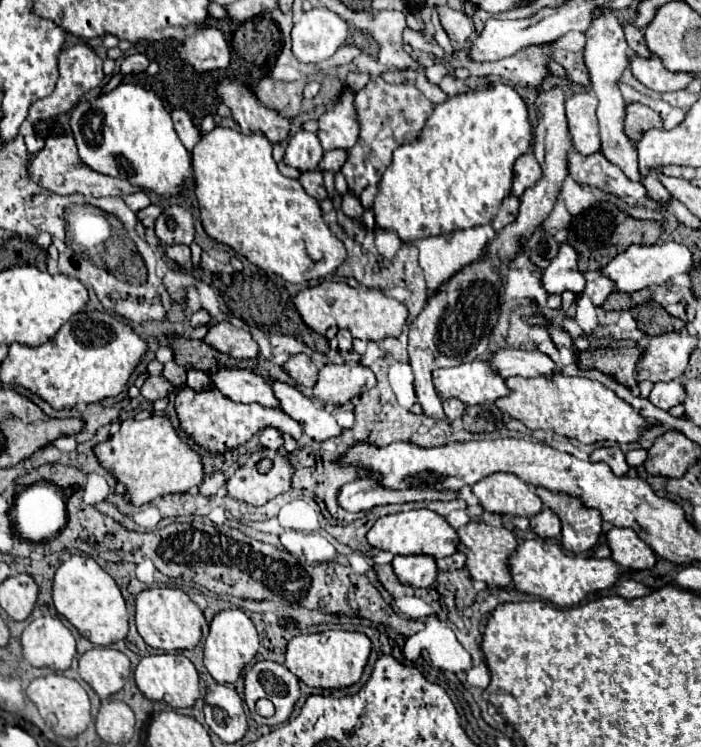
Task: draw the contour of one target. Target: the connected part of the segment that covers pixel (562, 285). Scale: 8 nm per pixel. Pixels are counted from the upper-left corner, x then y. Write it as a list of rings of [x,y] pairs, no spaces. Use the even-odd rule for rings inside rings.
[[[563,243],[559,249],[559,255],[555,257],[555,261],[551,261],[551,265],[545,269],[541,281],[543,281],[543,289],[547,291],[547,295],[561,295],[563,291],[573,291],[573,293],[581,293],[583,285],[585,285],[585,277],[583,273],[577,269],[577,253],[571,245]]]

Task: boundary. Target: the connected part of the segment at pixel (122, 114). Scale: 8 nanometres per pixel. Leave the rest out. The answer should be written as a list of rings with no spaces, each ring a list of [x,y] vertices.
[[[121,83],[109,93],[97,95],[93,99],[83,99],[73,111],[69,119],[71,131],[75,135],[77,147],[79,147],[79,159],[93,171],[127,179],[133,187],[157,193],[161,197],[179,197],[183,191],[183,183],[189,181],[191,175],[191,155],[177,137],[177,131],[173,127],[169,111],[163,107],[161,99],[153,93],[143,89],[141,85],[129,85]]]

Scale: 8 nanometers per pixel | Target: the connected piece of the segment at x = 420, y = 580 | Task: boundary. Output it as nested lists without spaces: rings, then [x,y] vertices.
[[[395,555],[391,567],[399,583],[411,587],[429,587],[439,573],[435,559],[427,555]]]

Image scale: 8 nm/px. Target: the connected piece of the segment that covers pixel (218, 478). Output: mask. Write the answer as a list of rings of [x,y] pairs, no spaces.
[[[209,473],[209,475],[205,475],[203,483],[199,485],[199,493],[205,495],[205,497],[215,495],[217,489],[221,489],[221,487],[225,485],[225,479],[227,479],[227,477],[225,477],[223,473]]]

